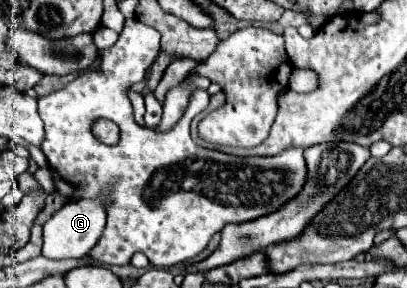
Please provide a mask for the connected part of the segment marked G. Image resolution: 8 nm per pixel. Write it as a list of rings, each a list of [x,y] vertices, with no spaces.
[[[106,197],[68,201],[58,211],[54,211],[54,215],[44,223],[42,255],[50,259],[86,257],[98,243],[104,227],[106,227]]]

